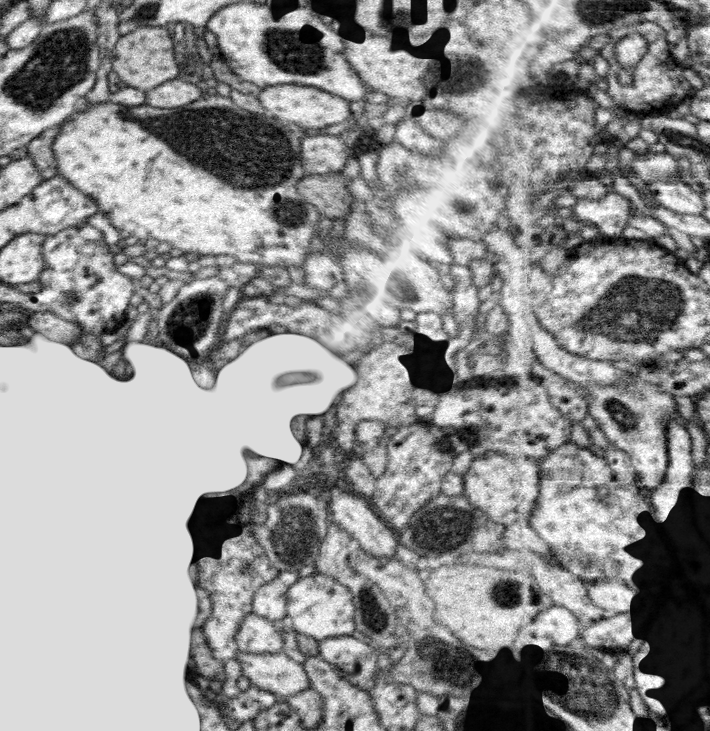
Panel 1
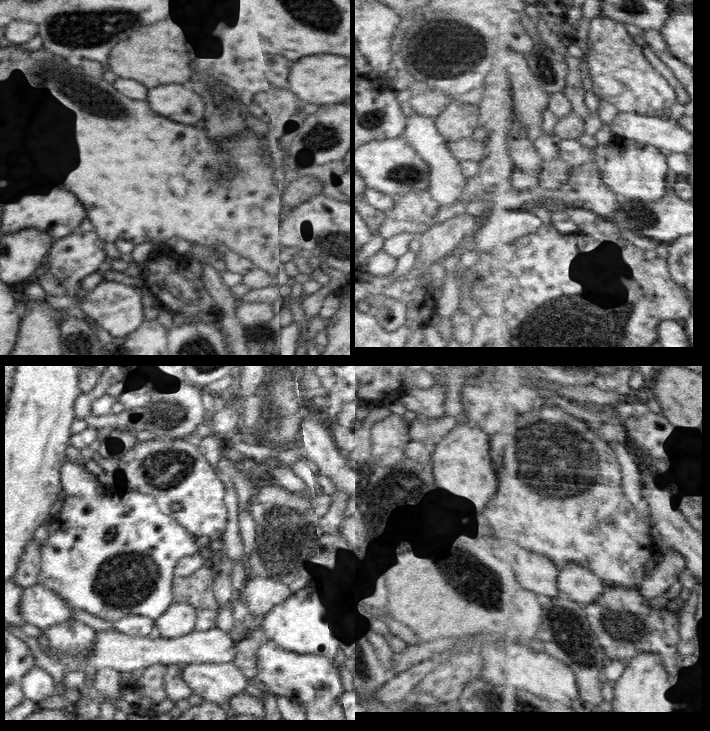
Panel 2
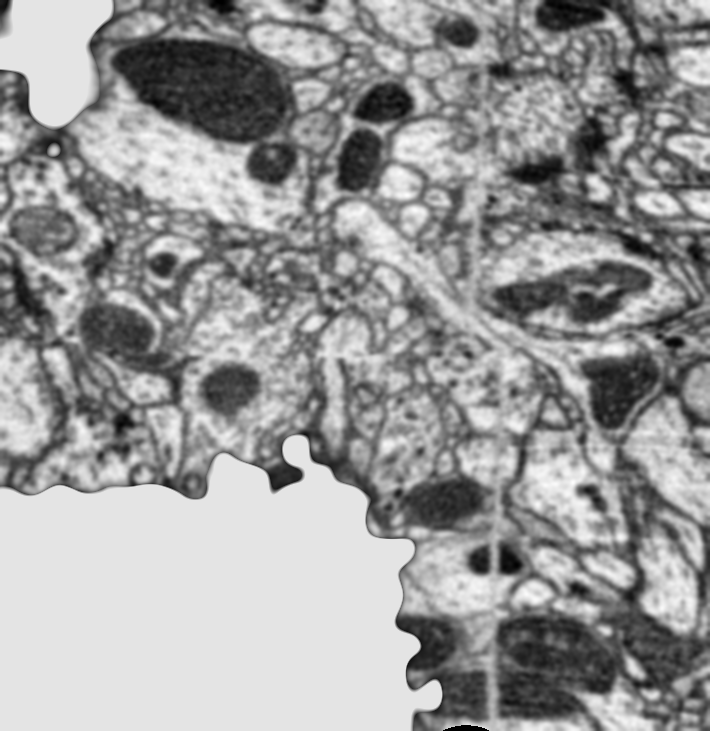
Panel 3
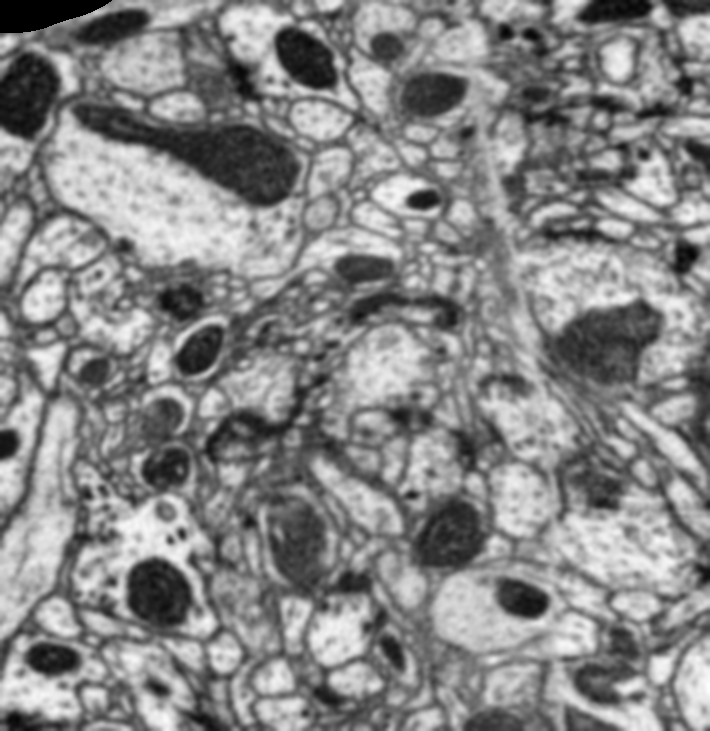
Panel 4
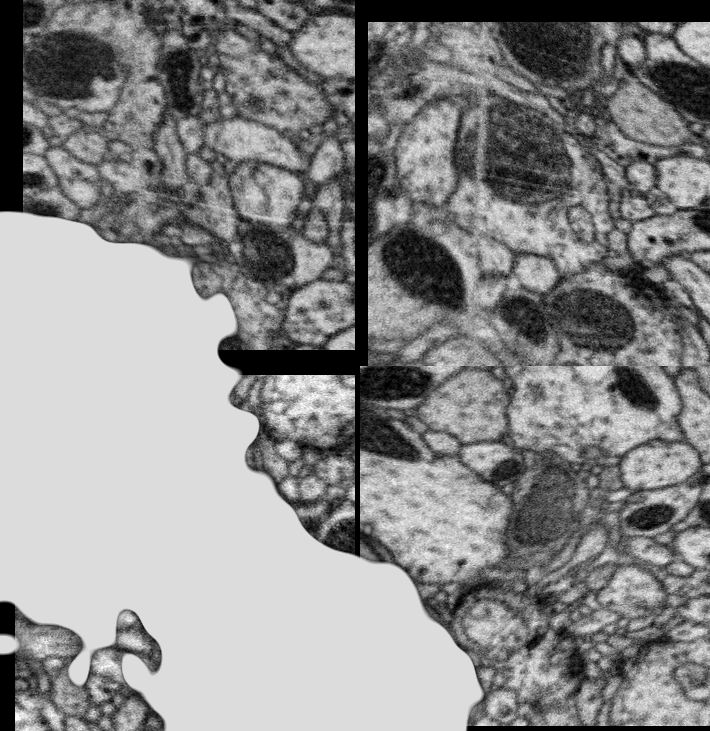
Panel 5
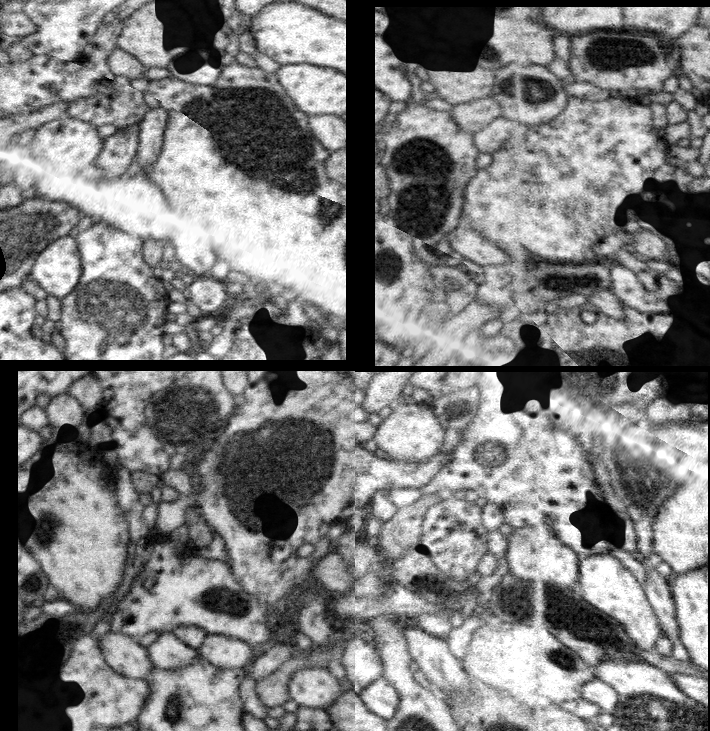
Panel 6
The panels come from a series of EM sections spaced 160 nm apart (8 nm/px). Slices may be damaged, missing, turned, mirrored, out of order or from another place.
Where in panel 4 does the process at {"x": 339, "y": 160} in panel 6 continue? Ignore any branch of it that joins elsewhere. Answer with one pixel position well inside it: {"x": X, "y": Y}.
{"x": 321, "y": 214}

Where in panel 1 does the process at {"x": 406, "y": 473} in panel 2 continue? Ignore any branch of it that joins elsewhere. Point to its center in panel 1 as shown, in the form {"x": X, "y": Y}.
{"x": 450, "y": 525}

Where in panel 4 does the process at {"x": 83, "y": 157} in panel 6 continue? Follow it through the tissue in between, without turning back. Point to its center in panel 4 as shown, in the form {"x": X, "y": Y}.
{"x": 8, "y": 242}

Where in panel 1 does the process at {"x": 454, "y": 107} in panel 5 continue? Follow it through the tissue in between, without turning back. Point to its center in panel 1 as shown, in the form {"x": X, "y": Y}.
{"x": 507, "y": 489}

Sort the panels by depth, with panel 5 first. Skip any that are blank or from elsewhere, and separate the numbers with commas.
5, 2, 4, 1, 3, 6

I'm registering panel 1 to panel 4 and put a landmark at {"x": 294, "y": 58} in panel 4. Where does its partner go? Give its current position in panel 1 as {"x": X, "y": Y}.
{"x": 269, "y": 44}

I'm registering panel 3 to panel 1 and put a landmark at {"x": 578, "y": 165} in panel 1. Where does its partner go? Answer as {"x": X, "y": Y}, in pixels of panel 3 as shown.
{"x": 539, "y": 148}

